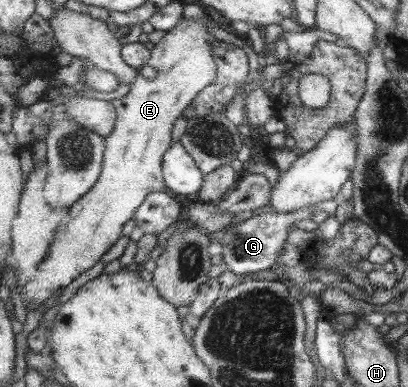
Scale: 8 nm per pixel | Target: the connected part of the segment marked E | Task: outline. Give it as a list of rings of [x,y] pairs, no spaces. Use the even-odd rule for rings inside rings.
[[[181,17],[159,42],[143,43],[149,50],[149,58],[139,67],[128,92],[112,102],[115,127],[105,137],[103,173],[88,194],[70,205],[67,218],[55,232],[48,254],[25,283],[27,296],[42,301],[59,287],[74,281],[80,273],[96,264],[121,237],[122,226],[133,217],[149,194],[169,191],[163,183],[162,161],[163,154],[170,147],[172,121],[183,115],[186,105],[198,97],[200,90],[215,81],[218,69],[214,60],[215,40],[203,22]]]

